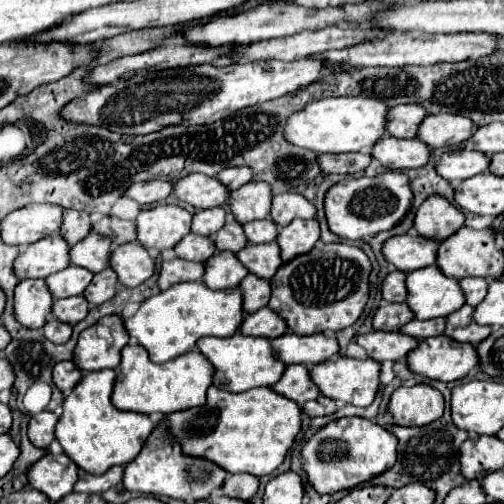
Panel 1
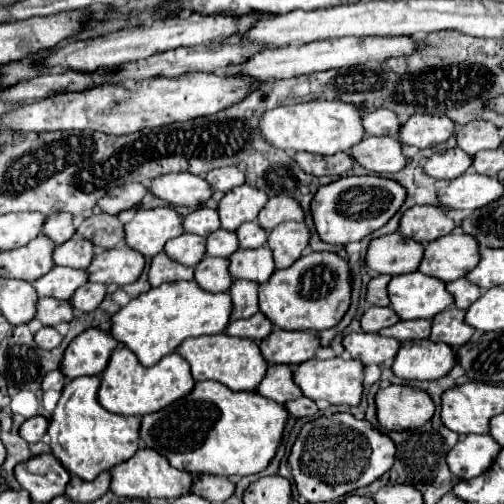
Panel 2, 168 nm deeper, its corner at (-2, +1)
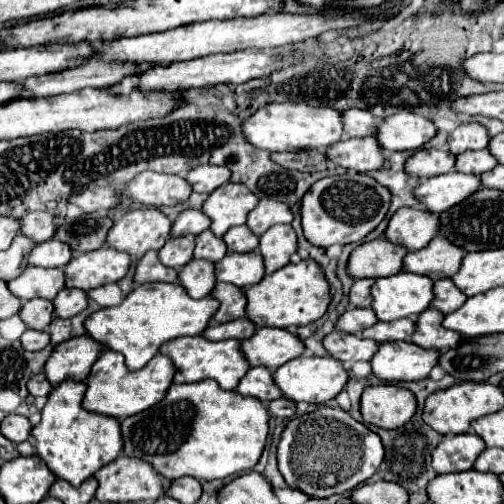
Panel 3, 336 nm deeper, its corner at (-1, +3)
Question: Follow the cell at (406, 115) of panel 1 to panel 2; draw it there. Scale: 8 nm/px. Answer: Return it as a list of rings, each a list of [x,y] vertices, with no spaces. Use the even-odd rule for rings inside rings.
[[[378,108],[376,112],[362,112],[362,126],[364,126],[364,132],[368,136],[398,136],[400,120],[394,118],[394,112],[384,110],[384,108]]]

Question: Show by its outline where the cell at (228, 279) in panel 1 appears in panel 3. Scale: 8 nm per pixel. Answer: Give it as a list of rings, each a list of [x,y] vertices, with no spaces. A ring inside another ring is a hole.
[[[191,260],[181,272],[179,272],[179,284],[185,284],[185,290],[193,298],[205,298],[213,292],[217,280],[213,272],[213,264],[207,260]]]

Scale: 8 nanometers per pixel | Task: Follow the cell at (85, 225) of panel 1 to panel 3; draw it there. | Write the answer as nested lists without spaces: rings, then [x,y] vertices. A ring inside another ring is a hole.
[[[31,212],[21,218],[21,234],[33,238],[35,242],[51,240],[55,236],[55,230],[55,216],[49,212]]]

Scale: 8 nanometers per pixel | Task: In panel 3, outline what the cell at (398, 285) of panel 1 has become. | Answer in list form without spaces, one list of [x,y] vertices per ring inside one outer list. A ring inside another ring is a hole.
[[[359,278],[359,280],[355,280],[355,284],[351,288],[351,294],[349,294],[349,302],[353,306],[357,306],[357,308],[369,308],[371,302],[373,302],[373,296],[369,296],[373,284],[375,284],[373,278]]]

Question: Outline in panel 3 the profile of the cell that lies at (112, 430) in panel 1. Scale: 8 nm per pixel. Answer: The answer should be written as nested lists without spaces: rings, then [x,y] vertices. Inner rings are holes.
[[[65,380],[53,386],[45,408],[41,410],[41,422],[33,428],[37,438],[37,454],[49,464],[49,470],[73,486],[91,478],[101,466],[113,462],[121,454],[121,424],[113,416],[95,414],[83,410],[83,394],[87,384]]]

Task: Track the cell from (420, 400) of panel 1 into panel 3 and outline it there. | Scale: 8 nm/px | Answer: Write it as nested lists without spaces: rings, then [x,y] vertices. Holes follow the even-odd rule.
[[[395,384],[367,386],[361,396],[361,414],[365,422],[379,428],[401,428],[415,412],[415,394]]]

